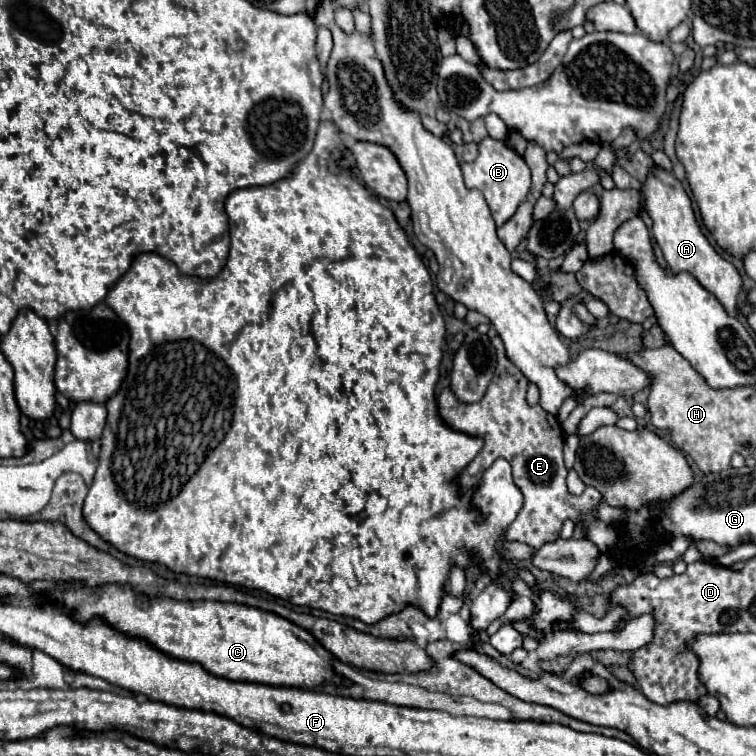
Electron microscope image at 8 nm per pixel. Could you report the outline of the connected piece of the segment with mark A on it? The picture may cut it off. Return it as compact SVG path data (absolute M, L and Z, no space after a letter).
M655 167L653 173L643 183L643 195L645 195L645 207L653 219L653 235L663 251L663 257L669 265L669 269L677 273L691 273L707 291L711 291L719 303L725 307L725 311L735 317L737 315L737 299L743 291L743 279L733 263L723 259L707 241L707 237L701 233L701 227L695 219L693 205L689 195L685 193L683 185L673 177L673 173L667 173L665 169Z

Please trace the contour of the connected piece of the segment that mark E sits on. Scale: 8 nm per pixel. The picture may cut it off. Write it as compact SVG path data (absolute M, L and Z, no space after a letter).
M493 327L489 329L489 337L491 337L493 347L497 349L497 367L495 367L493 381L489 383L483 399L477 403L463 403L455 397L455 393L451 389L443 389L443 393L437 399L439 415L447 425L451 425L453 429L463 431L467 435L477 435L477 437L485 439L483 449L467 465L467 469L459 475L457 481L463 489L475 487L481 481L483 471L495 459L503 457L511 463L515 485L521 489L521 493L525 497L523 509L519 511L519 515L511 523L511 527L507 527L507 531L505 531L507 541L519 541L519 543L527 543L527 545L539 549L545 543L553 543L559 537L561 527L567 519L571 519L575 523L575 537L583 539L587 535L583 517L585 515L597 517L597 507L599 507L599 503L603 503L603 495L599 491L595 491L595 487L585 487L581 497L575 497L567 491L567 485L565 485L567 469L563 465L563 453L561 453L565 433L559 429L561 423L557 421L557 417L549 415L539 405L535 405L535 407L527 405L527 401L525 401L525 393L527 393L527 385L529 385L527 377L507 359L503 343Z

